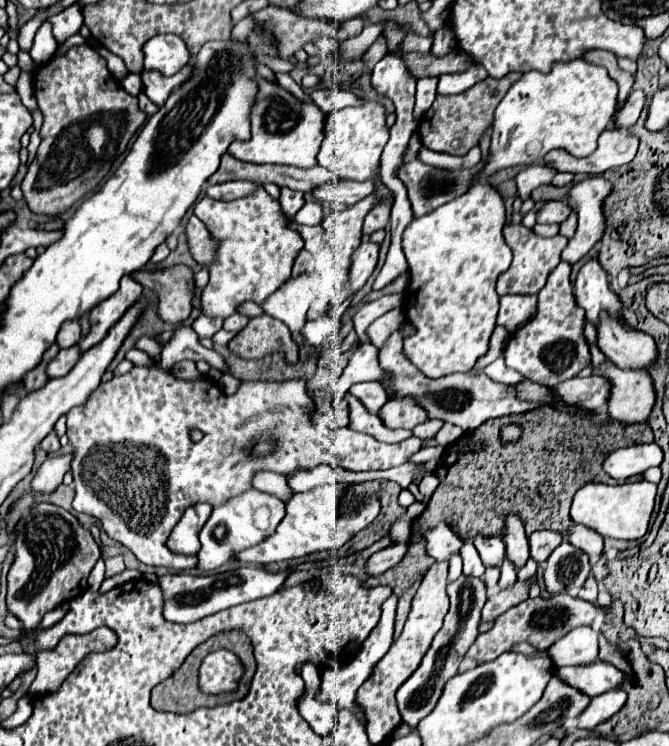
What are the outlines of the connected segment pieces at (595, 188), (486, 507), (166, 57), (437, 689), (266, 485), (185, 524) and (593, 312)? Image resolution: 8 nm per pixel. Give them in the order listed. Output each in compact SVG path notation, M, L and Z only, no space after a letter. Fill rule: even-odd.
M603 176L587 178L585 182L577 182L567 190L565 200L577 212L577 230L567 248L561 252L561 260L569 264L579 262L593 248L593 244L603 238L603 202L611 194L611 190L613 184Z
M537 408L537 412L529 412L525 416L509 416L509 424L519 424L523 428L517 444L505 444L501 440L501 428L505 426L503 418L489 420L471 434L485 440L485 452L459 456L459 460L447 470L447 476L437 486L427 508L415 520L417 536L449 518L457 522L463 536L501 536L503 518L509 512L521 516L527 536L535 530L565 532L565 528L573 524L569 508L571 498L579 488L595 478L601 484L615 484L615 480L603 472L603 460L617 448L625 448L635 442L653 442L651 428L637 428L637 424L623 426L605 412L577 416L571 412L559 412L557 408ZM511 480L515 482L515 490L507 490L503 484ZM539 494L551 494L551 504L545 504L551 506L549 512L539 508Z
M159 34L143 48L145 68L155 68L165 76L177 74L189 60L191 52L187 44L175 34Z
M459 576L455 582L447 584L447 596L451 598L451 608L445 616L443 628L433 638L433 644L431 644L429 652L425 654L417 672L397 690L397 704L399 704L401 718L411 730L417 730L417 724L427 714L433 712L437 700L441 698L445 682L457 674L457 668L459 668L465 652L475 642L477 624L481 620L481 610L483 610L483 604L487 602L487 588L481 578Z
M257 472L255 478L251 480L251 486L255 490L261 490L261 492L267 492L267 494L273 494L281 500L289 500L291 498L291 488L287 486L287 480L285 476L281 474L275 474L275 472Z
M199 502L195 506L187 508L169 536L169 548L173 552L181 552L181 554L197 554L199 552L197 532L203 526L203 522L207 520L209 512L211 512L211 504L207 504L207 502Z
M597 258L585 262L573 282L573 296L577 306L585 310L585 316L591 324L597 324L599 312L609 312L611 316L617 316L621 310L621 302L617 300L617 294L609 288L607 272L601 268Z

